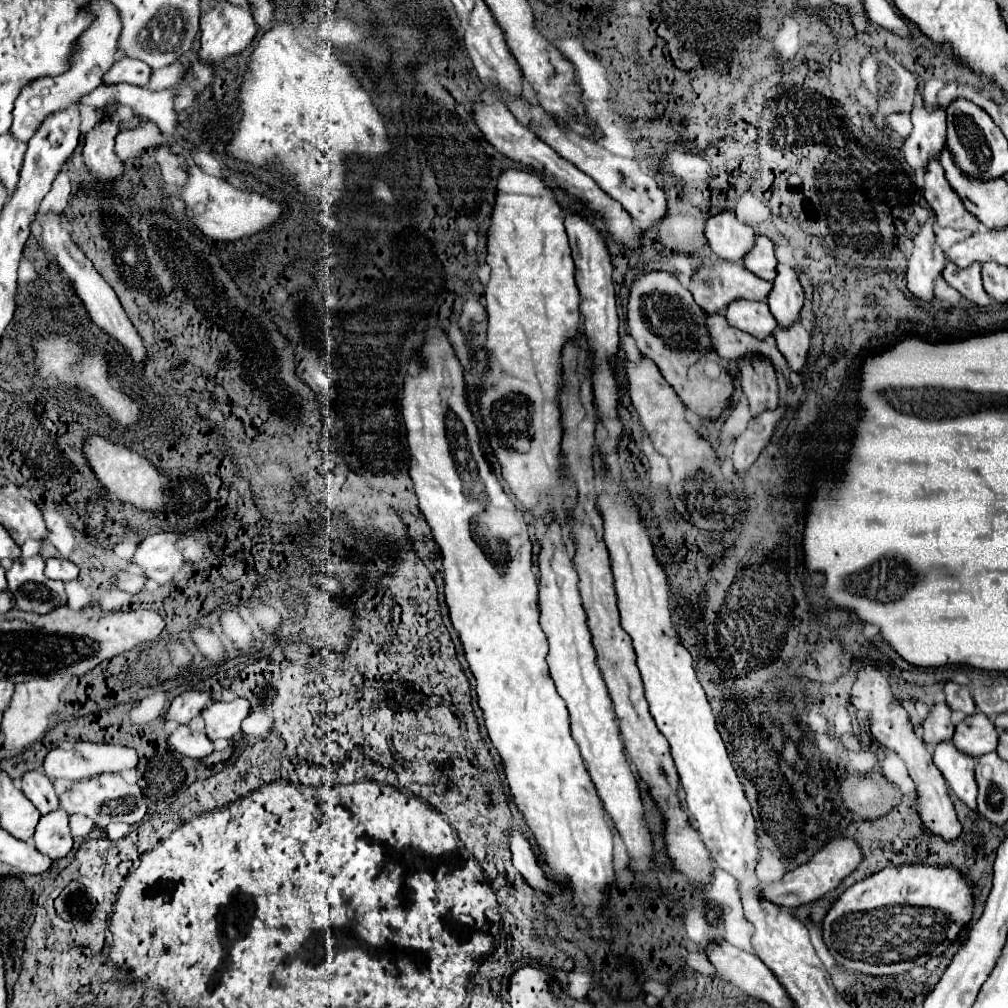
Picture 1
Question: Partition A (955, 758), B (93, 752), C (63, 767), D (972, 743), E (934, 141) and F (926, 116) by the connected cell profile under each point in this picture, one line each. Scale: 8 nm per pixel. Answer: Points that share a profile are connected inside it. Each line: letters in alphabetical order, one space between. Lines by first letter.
A
B C
D
E F

